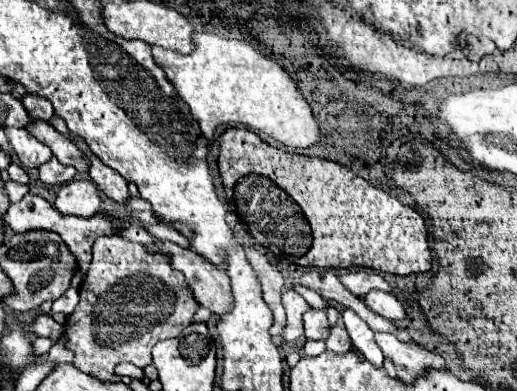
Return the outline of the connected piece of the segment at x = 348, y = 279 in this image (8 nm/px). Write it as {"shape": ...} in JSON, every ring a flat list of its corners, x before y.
{"shape":[[350,270,340,276,340,282,356,296,364,296,370,290,392,292,392,286,380,274,374,274,372,270]]}

